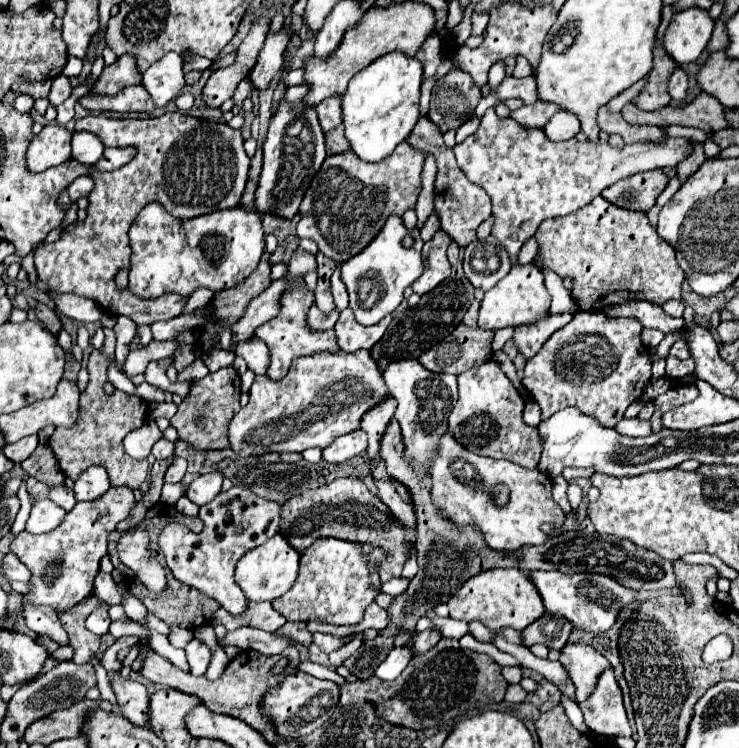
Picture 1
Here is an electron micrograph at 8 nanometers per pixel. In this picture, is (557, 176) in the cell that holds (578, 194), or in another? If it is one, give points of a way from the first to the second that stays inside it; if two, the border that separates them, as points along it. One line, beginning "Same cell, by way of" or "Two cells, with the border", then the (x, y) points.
Same cell, by way of (565, 188)

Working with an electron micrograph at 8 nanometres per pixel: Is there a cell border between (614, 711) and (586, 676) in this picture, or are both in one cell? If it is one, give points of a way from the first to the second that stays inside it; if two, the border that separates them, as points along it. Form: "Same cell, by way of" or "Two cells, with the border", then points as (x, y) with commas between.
Two cells, with the border (579, 703), (584, 702), (585, 699), (592, 695), (600, 674), (603, 674), (604, 670), (611, 667)

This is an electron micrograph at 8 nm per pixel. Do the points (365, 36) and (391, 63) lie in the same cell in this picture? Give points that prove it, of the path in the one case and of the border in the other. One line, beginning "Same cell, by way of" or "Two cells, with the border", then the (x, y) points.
Two cells, with the border (342, 96), (345, 94), (350, 80), (378, 58), (392, 52), (401, 52), (409, 57), (414, 57)

